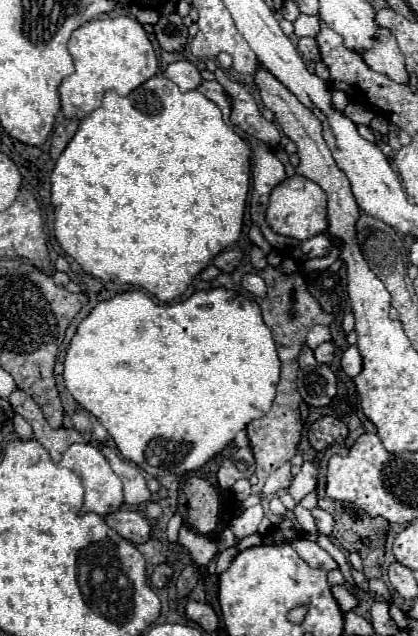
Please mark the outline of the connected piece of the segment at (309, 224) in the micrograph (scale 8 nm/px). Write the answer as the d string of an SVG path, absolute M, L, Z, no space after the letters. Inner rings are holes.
M291 176L285 178L269 196L269 208L267 208L267 222L269 226L283 236L293 236L297 240L307 240L315 234L323 234L327 230L327 194L319 188L319 184L303 178L303 176Z

